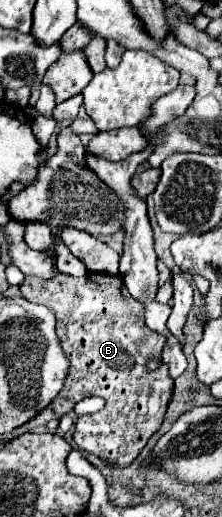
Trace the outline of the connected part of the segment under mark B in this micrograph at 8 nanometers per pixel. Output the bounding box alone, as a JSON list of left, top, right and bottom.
[20,268,172,468]

